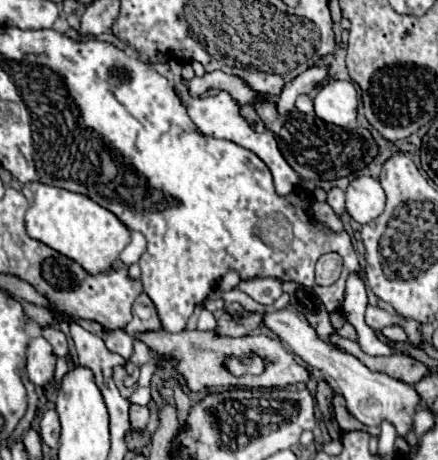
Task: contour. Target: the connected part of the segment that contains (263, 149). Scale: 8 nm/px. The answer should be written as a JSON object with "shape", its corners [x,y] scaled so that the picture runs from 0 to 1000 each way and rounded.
{"shape":[[[500,198],[491,211],[459,211],[459,215],[432,215],[422,220],[422,233],[432,241],[436,263],[450,272],[450,280],[477,298],[495,298],[495,302],[523,302],[568,328],[578,328],[623,376],[628,389],[628,411],[637,424],[655,424],[674,411],[674,402],[683,398],[683,380],[664,367],[664,359],[646,346],[642,328],[632,324],[632,307],[623,298],[623,289],[587,289],[568,263],[550,250],[541,220],[518,202],[518,198]]]}

